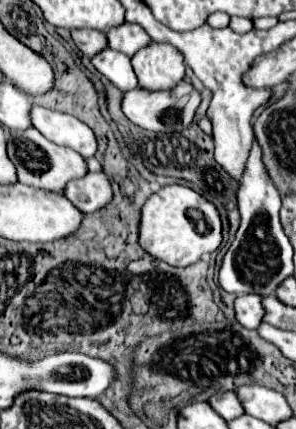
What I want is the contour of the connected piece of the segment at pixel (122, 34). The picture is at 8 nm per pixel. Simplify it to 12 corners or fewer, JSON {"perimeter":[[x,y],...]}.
{"perimeter":[[122,24],[108,32],[108,46],[134,56],[150,44],[138,24]]}

